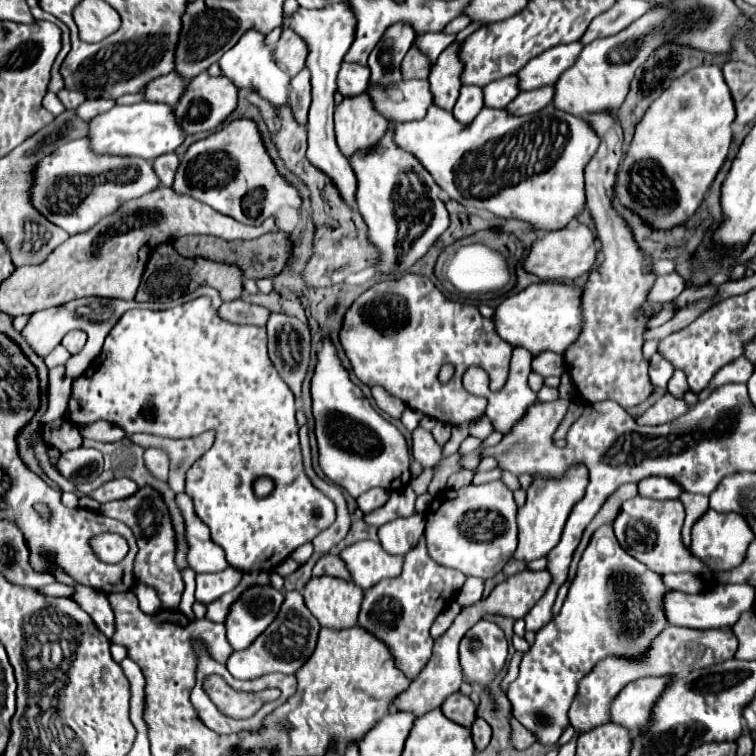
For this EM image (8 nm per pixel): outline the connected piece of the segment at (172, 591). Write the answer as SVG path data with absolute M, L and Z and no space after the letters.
M144 487L144 489L138 489L128 499L110 501L110 503L100 505L100 513L106 515L106 517L112 517L112 519L118 519L132 529L132 533L138 541L138 547L140 547L140 551L136 555L136 563L134 563L136 579L140 583L156 589L164 609L176 611L178 605L180 605L182 591L184 591L184 581L180 577L180 569L174 563L174 551L176 551L174 531L172 531L172 523L170 523L170 517L168 517L168 509L162 503L160 495L154 489Z

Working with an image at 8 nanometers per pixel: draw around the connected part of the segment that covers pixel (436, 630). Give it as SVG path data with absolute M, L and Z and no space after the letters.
M450 603L450 605L438 615L438 619L436 619L436 623L432 625L430 633L432 633L434 637L442 635L442 633L452 625L452 621L454 621L454 617L456 617L458 613L460 613L460 605L458 605L458 603Z

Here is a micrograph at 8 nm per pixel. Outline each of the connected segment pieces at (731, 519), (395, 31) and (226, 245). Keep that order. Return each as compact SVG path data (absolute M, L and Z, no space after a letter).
M708 509L706 515L702 515L694 527L692 527L692 543L690 543L690 551L700 557L706 565L710 565L714 571L728 571L730 567L736 567L736 563L740 565L744 559L744 553L746 553L746 547L748 543L754 539L754 533L750 531L746 519L742 515L736 515L736 513L718 513L720 517L720 523L716 525L714 519L708 519L708 517L714 517L714 509Z
M394 23L392 27L388 27L368 59L372 81L388 85L402 79L400 63L406 51L414 45L414 37L416 33L412 31L410 23Z
M272 231L266 233L258 239L252 241L224 241L218 237L210 237L210 235L190 235L190 237L180 237L174 241L174 247L180 255L196 259L212 259L216 263L228 263L228 265L236 265L244 271L244 277L248 279L262 279L262 277L272 277L276 273L282 271L288 255L290 255L290 241L284 237L282 231Z

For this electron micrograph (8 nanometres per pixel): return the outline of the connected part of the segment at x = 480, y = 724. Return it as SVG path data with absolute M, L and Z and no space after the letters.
M480 717L472 725L472 739L476 743L476 751L484 751L490 741L490 725Z

